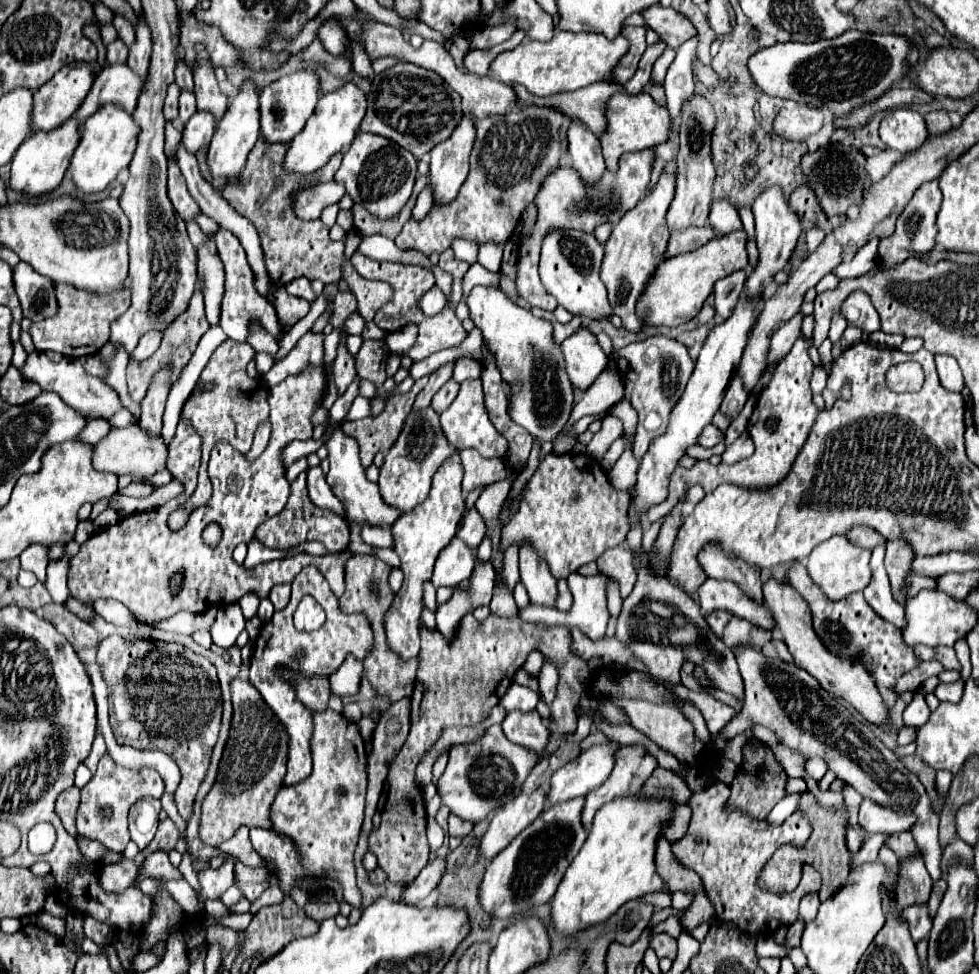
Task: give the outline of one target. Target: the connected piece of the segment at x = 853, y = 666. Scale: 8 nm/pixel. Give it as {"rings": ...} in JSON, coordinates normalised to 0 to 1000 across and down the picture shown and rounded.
{"rings":[[[790,590],[779,599],[779,613],[781,613],[781,621],[790,629],[792,644],[798,648],[814,685],[826,689],[839,701],[839,705],[843,705],[847,711],[861,716],[865,722],[869,722],[875,730],[879,730],[879,734],[886,740],[900,746],[906,744],[908,730],[902,724],[902,718],[894,705],[894,699],[888,695],[888,691],[879,681],[871,681],[869,677],[859,677],[843,666],[843,662],[835,656],[828,644],[828,627],[822,615],[814,607],[810,607],[810,603],[804,597],[796,597]]]}

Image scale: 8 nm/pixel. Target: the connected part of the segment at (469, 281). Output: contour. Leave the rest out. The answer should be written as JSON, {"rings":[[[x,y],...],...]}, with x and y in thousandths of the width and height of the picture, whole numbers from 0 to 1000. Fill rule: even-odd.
{"rings":[[[487,269],[480,273],[473,285],[473,306],[476,307],[478,305],[485,292],[495,294],[510,294],[510,291],[511,282],[509,280],[503,280],[498,278]]]}

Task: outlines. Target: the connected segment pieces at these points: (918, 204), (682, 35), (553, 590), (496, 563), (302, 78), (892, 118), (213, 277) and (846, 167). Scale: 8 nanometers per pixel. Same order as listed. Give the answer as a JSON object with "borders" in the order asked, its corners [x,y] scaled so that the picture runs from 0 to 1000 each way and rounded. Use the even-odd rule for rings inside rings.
{"borders":[[[[953,184],[945,190],[941,190],[931,206],[924,210],[924,215],[920,217],[920,221],[916,223],[916,233],[914,239],[900,245],[898,249],[898,268],[902,268],[904,272],[912,272],[912,270],[920,270],[924,264],[931,264],[933,260],[945,260],[949,256],[953,256],[955,252],[955,241],[957,241],[957,233],[955,233],[955,223],[961,210],[961,196],[959,196],[959,186]]],[[[667,5],[657,11],[657,17],[661,28],[669,30],[671,36],[687,50],[692,50],[696,44],[710,36],[708,24],[694,11],[687,11],[687,7]]],[[[542,562],[530,566],[532,597],[540,607],[540,615],[546,621],[567,623],[569,619],[569,594],[563,590],[557,574],[553,574]]],[[[524,488],[522,492],[516,492],[516,494],[510,494],[510,496],[504,496],[504,498],[497,498],[493,502],[493,506],[489,508],[487,516],[485,516],[485,523],[489,525],[489,529],[495,533],[497,537],[497,545],[502,547],[504,551],[504,570],[502,570],[502,578],[506,582],[506,586],[512,584],[512,576],[514,576],[514,570],[510,568],[510,549],[512,549],[512,541],[508,537],[510,533],[510,525],[514,521],[514,514],[518,512],[518,506],[522,502],[522,496],[524,496]]],[[[303,73],[299,77],[291,77],[271,89],[265,98],[265,114],[267,114],[267,141],[271,147],[293,147],[312,130],[316,118],[320,116],[326,102],[326,79],[320,73]]],[[[918,110],[906,114],[906,118],[902,120],[898,141],[908,153],[926,157],[941,151],[941,147],[945,147],[949,137],[945,122],[935,112]]],[[[216,245],[211,252],[203,254],[203,282],[207,284],[207,303],[209,303],[209,319],[211,330],[216,334],[224,332],[224,315],[228,307],[228,270],[222,262],[220,247]]],[[[845,147],[830,157],[824,155],[818,161],[818,174],[820,174],[820,180],[824,182],[824,190],[832,198],[832,202],[845,223],[851,223],[851,221],[863,223],[865,215],[869,210],[875,210],[875,204],[882,204],[884,184],[886,184],[884,165],[886,165],[886,161],[882,159],[879,153],[875,153],[871,149],[861,151],[859,147]]]]}

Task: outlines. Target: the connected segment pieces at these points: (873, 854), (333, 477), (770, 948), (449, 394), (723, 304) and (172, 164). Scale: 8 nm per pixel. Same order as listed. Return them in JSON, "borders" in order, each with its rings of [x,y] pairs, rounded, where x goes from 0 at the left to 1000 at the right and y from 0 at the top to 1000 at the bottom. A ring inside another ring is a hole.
{"borders":[[[[906,856],[890,857],[884,863],[884,868],[870,878],[870,891],[877,890],[883,886],[890,885],[897,881],[898,870],[902,870],[906,862]]],[[[324,410],[322,412],[322,422],[318,426],[318,434],[320,436],[330,436],[332,438],[332,447],[334,447],[334,453],[332,453],[332,459],[336,463],[336,486],[334,486],[334,496],[336,500],[340,502],[340,506],[352,516],[352,523],[354,523],[354,533],[359,535],[359,557],[356,557],[356,564],[361,568],[375,568],[379,570],[381,566],[377,564],[377,560],[369,553],[367,549],[367,537],[379,537],[379,539],[385,539],[385,541],[391,541],[391,539],[401,539],[408,529],[406,529],[406,523],[397,521],[391,516],[389,508],[387,508],[387,500],[385,496],[379,496],[375,490],[373,490],[373,482],[369,479],[367,475],[367,457],[361,449],[352,447],[348,436],[344,432],[338,430],[336,422],[330,418],[330,410]]],[[[773,962],[773,980],[775,983],[802,983],[804,976],[797,972],[797,970],[791,968],[789,962]]],[[[457,391],[448,401],[446,401],[446,406],[442,408],[442,412],[440,412],[440,420],[444,422],[444,424],[453,424],[461,414],[463,414],[463,410],[467,408],[467,393],[465,391]]],[[[751,278],[739,286],[734,286],[728,295],[728,303],[730,303],[730,321],[736,325],[736,328],[743,328],[753,309],[755,309],[755,303],[757,303],[757,297],[759,297],[759,289],[761,289],[761,278]]],[[[181,159],[173,161],[173,204],[177,206],[179,217],[185,221],[185,225],[189,227],[199,227],[199,223],[205,219],[205,215],[201,213],[201,208],[197,206],[197,202],[193,200],[191,192],[189,192],[189,184],[183,176],[183,167],[181,167]]]]}

